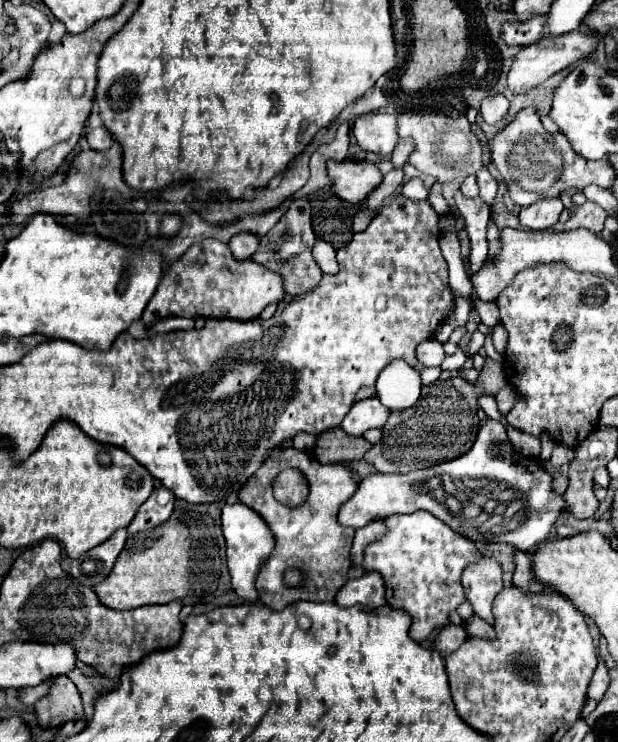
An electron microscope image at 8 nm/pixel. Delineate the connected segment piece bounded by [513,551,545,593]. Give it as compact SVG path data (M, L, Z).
M523 551L515 553L515 575L513 575L513 585L519 587L521 591L527 593L543 593L545 587L533 577L531 571L531 561Z

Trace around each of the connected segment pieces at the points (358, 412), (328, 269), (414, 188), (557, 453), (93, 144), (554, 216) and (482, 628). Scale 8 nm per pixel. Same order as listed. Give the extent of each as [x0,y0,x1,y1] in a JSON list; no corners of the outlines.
[[341,397,389,437],[313,241,339,273],[403,179,427,201],[551,445,575,469],[87,127,113,151],[519,199,563,229],[463,615,495,639]]

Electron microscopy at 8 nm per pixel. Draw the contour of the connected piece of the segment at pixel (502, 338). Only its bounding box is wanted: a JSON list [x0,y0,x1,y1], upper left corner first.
[491,321,507,355]

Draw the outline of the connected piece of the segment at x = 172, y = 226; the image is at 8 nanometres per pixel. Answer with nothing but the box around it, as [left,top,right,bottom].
[161,215,181,237]

